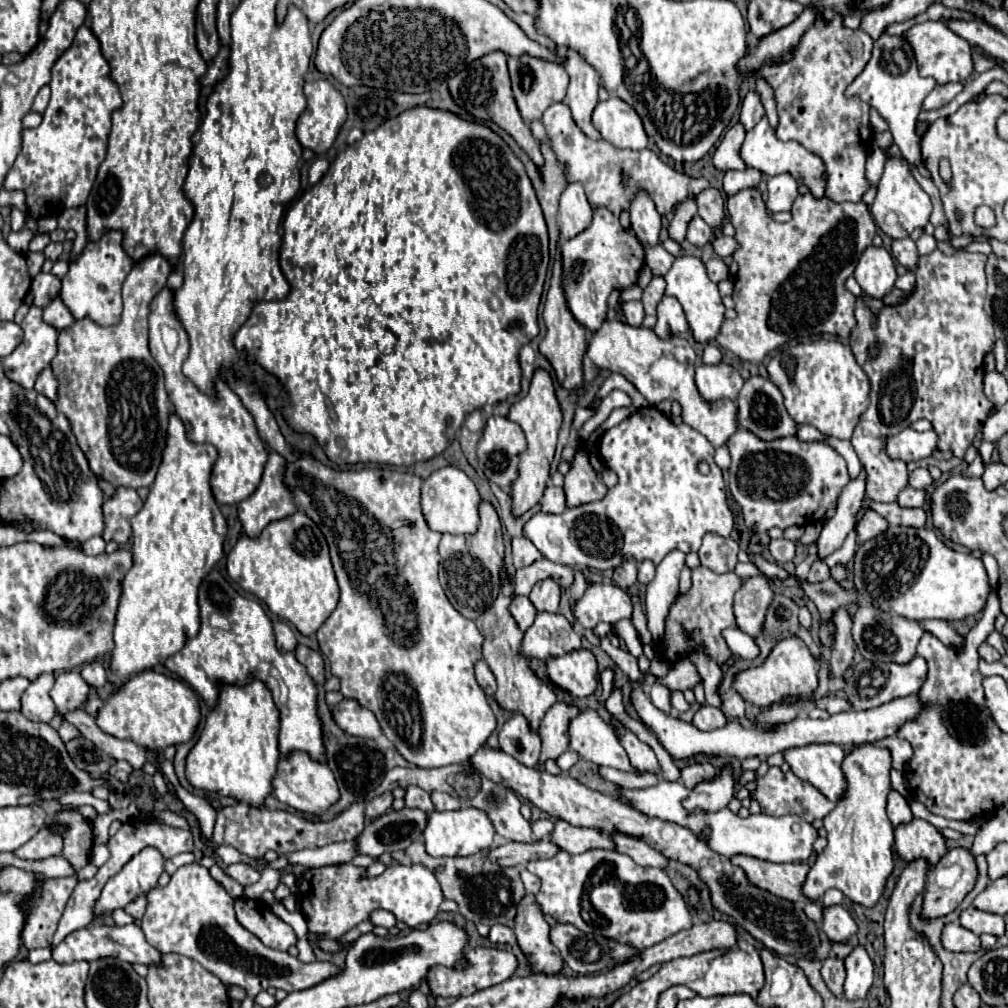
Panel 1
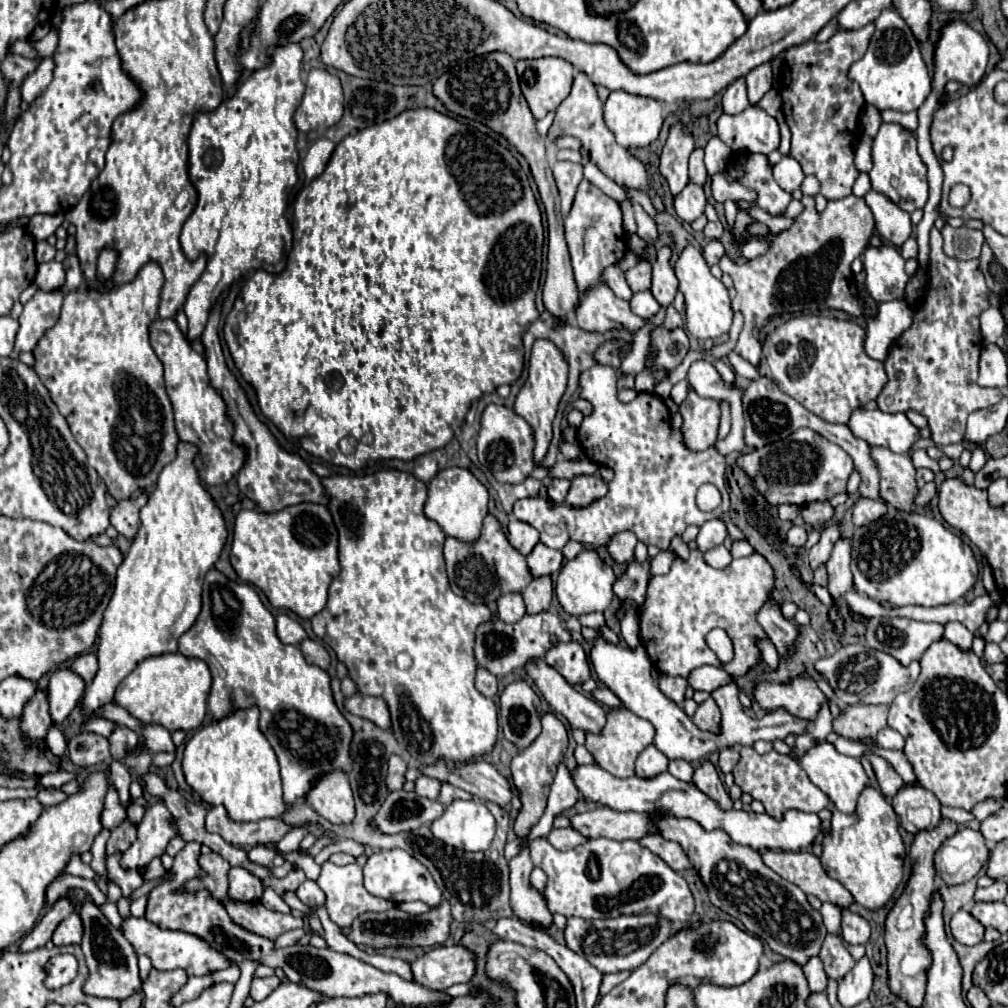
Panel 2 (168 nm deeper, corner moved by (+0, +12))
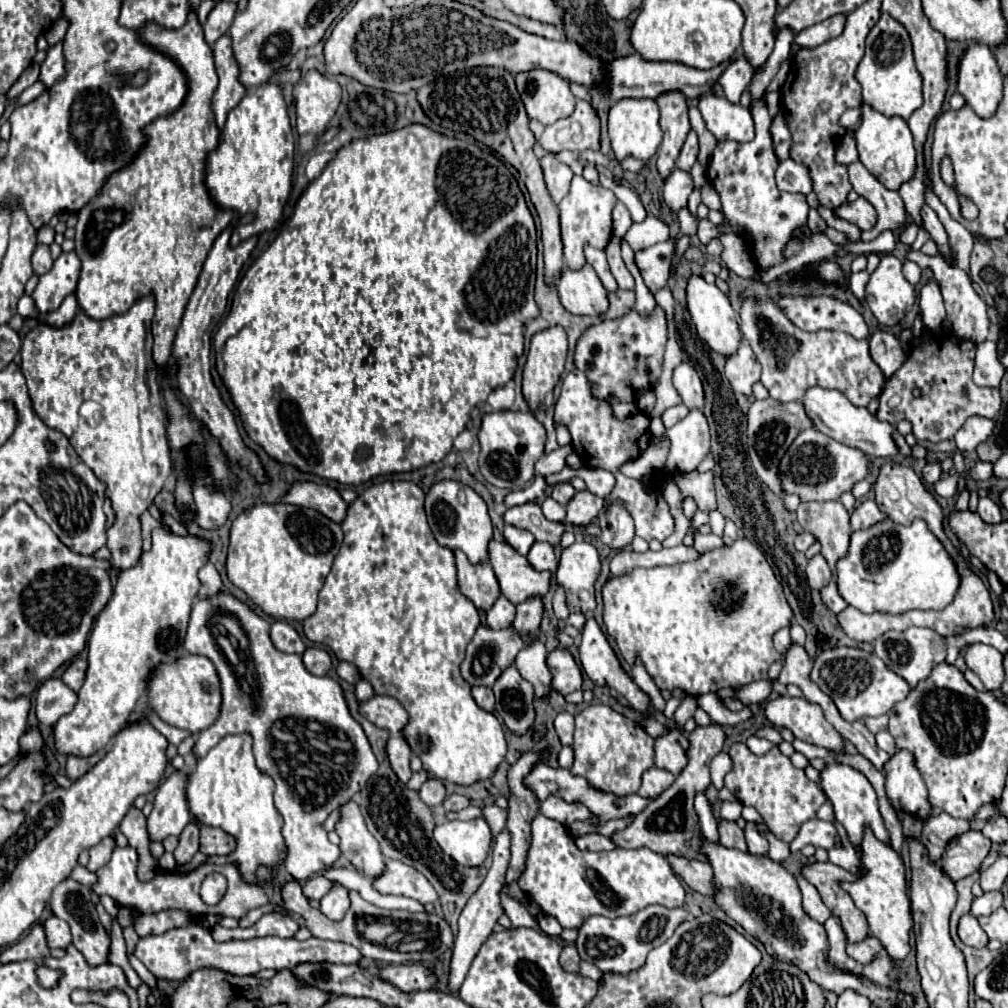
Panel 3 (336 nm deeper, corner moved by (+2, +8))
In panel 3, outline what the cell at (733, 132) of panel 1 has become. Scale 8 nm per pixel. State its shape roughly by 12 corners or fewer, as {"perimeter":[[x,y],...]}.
{"perimeter":[[738,54],[718,78],[730,102],[740,102],[754,68]]}

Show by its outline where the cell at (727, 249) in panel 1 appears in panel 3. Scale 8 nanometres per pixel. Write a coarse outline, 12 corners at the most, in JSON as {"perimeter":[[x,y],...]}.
{"perimeter":[[700,220],[698,238],[708,244],[718,236],[710,220]]}

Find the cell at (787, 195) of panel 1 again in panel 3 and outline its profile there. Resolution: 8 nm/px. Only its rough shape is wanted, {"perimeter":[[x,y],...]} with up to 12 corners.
{"perimeter":[[780,162],[776,184],[784,192],[812,192],[808,168]]}

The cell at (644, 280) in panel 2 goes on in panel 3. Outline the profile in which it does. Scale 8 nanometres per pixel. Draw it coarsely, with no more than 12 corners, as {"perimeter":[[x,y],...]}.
{"perimeter":[[618,236],[608,244],[608,264],[620,288],[634,288],[634,276],[626,268]]}

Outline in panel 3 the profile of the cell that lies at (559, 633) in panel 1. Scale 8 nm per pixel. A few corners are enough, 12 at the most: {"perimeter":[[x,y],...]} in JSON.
{"perimeter":[[478,626],[460,666],[472,688],[492,686],[534,636]]}

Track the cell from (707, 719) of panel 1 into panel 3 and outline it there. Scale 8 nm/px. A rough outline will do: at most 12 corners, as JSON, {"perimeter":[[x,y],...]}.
{"perimeter":[[718,724],[690,736],[674,784],[612,836],[620,848],[708,862],[694,796],[724,746]]}

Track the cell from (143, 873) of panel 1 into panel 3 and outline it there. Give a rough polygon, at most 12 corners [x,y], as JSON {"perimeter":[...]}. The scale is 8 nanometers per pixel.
{"perimeter":[[176,770],[156,790],[148,834],[162,842],[192,820],[186,772]]}

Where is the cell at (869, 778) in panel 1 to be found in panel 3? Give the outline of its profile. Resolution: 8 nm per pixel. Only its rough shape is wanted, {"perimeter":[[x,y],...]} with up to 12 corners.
{"perimeter":[[866,830],[858,882],[842,884],[894,960],[910,952],[902,858]]}

